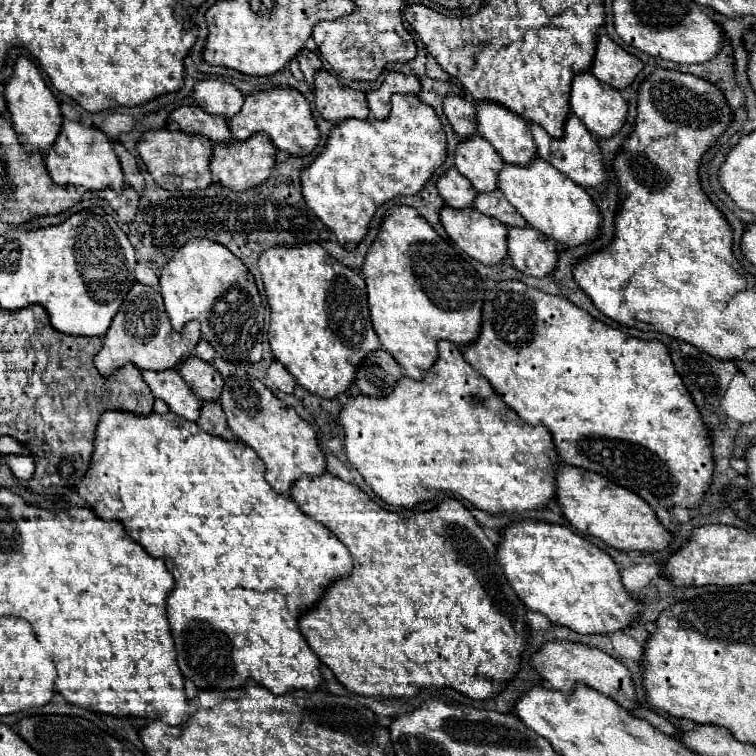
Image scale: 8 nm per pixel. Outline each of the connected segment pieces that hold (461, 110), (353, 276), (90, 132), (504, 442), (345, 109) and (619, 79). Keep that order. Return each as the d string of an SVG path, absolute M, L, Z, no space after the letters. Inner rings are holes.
M448 94L442 100L442 108L446 118L450 120L454 132L460 138L472 136L476 132L476 124L474 124L474 104L464 100L458 94Z
M320 244L270 246L260 254L258 266L270 306L268 340L274 358L294 376L294 380L300 386L318 396L334 398L336 394L346 392L346 388L354 382L354 372L362 362L362 358L368 352L380 348L378 336L370 324L366 304L366 284L362 274L336 262Z
M66 120L62 122L62 130L54 142L54 146L48 148L50 152L44 154L44 162L48 168L50 178L58 186L82 186L84 190L102 190L102 188L122 188L124 176L120 170L120 162L110 146L110 138L98 130L96 126L84 126L80 122Z
M440 340L438 342L438 358L432 364L430 370L426 370L422 380L412 380L412 378L400 378L392 392L386 396L366 396L366 394L358 394L348 398L348 402L342 406L340 410L340 426L344 428L344 446L346 446L346 454L348 454L348 462L362 474L362 478L366 480L366 484L374 490L374 494L378 494L386 504L390 506L402 506L402 508L414 508L418 502L430 500L434 494L438 492L454 492L460 494L462 498L466 498L468 502L472 502L476 508L486 510L490 514L498 514L502 510L534 510L534 508L542 508L546 506L552 498L554 498L554 470L558 466L558 456L554 452L554 444L552 444L552 436L544 426L530 426L524 420L520 420L520 416L516 412L512 412L502 398L494 392L494 388L490 386L490 382L478 372L474 370L460 354L456 344L450 344L448 340Z
M326 70L314 74L314 102L318 112L332 124L338 124L346 118L368 118L366 94L352 90L338 82Z
M608 36L598 38L596 54L590 68L594 76L598 76L598 80L614 88L626 88L642 68L644 64L636 56L622 50Z

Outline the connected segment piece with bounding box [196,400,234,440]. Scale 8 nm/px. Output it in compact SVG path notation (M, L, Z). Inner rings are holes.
M210 400L202 402L200 416L198 416L196 424L212 436L220 436L224 440L234 440L234 434L230 434L226 416L224 416L222 408L218 408L218 402L210 402Z

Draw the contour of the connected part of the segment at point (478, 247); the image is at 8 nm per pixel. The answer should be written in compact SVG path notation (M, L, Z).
M444 206L440 210L440 222L442 222L446 234L468 256L472 256L474 260L478 260L482 264L488 264L488 266L494 266L494 264L498 264L498 262L504 260L504 256L508 252L508 248L506 248L506 234L508 234L508 230L506 230L506 226L500 220L494 220L494 218L490 218L490 216L474 210L474 208L462 208L462 210L458 208L458 210L454 210L454 208Z

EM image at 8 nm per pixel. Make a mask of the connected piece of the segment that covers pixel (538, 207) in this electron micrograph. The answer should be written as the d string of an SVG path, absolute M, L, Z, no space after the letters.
M536 158L526 166L502 164L498 172L498 190L502 190L508 202L532 228L538 228L564 246L578 246L586 240L596 238L598 234L600 214L590 194L572 182L566 174L558 172L552 164L546 164L542 158Z

